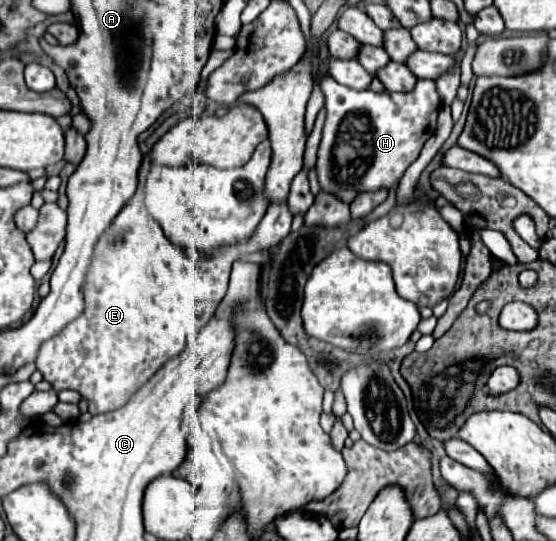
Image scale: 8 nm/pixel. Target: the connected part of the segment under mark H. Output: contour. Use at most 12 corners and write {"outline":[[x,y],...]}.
{"outline":[[322,75],[322,191],[390,189],[436,131],[440,95]]}

